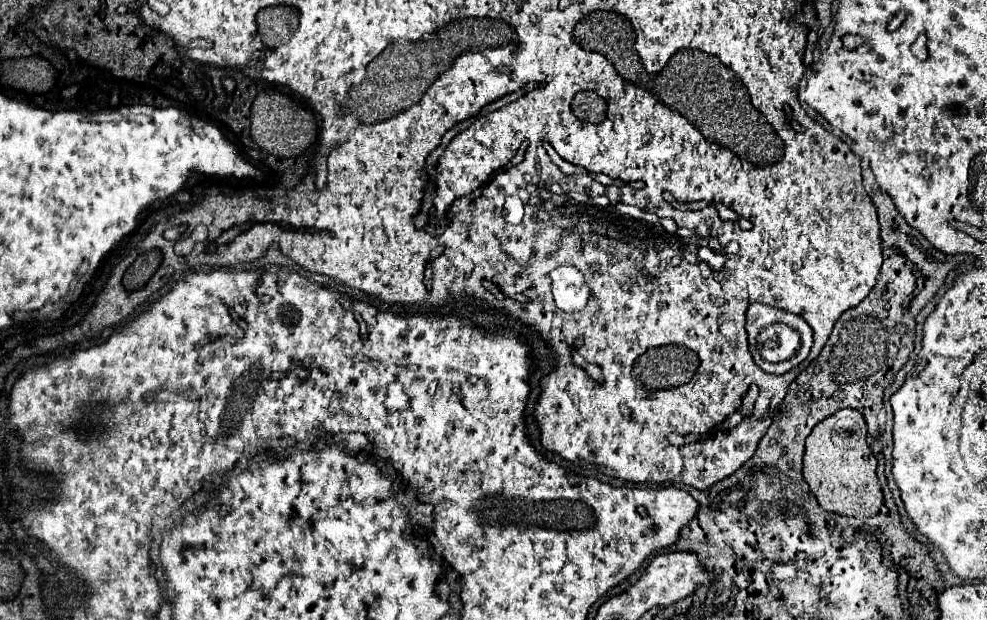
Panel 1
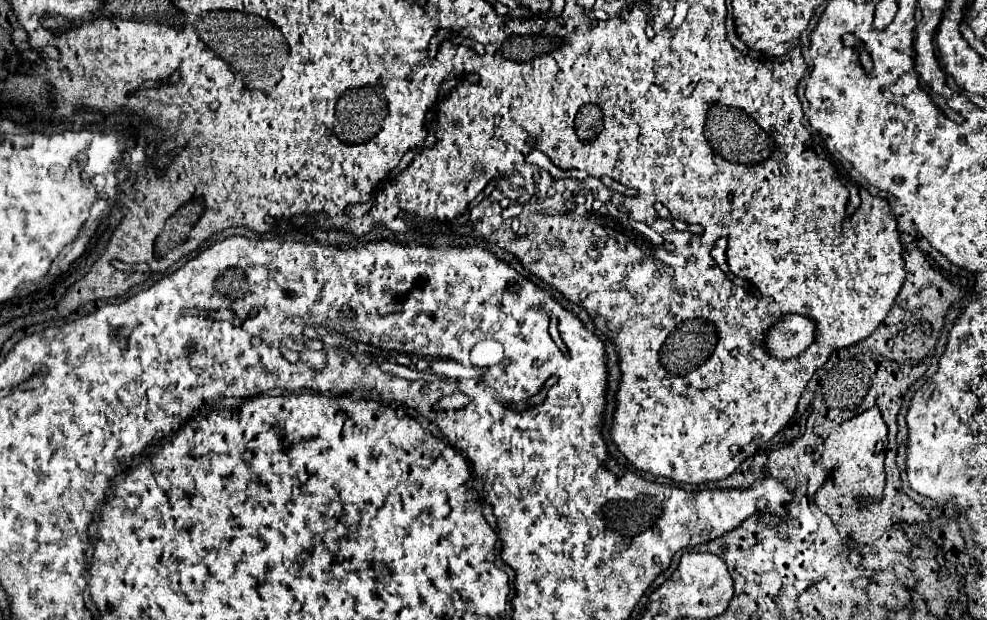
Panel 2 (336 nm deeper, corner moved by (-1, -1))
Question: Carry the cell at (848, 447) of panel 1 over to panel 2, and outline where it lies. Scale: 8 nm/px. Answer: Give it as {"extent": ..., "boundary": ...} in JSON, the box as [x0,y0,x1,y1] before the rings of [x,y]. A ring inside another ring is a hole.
{"extent":[823,407,887,499],"boundary":[[[871,407],[861,415],[845,421],[833,431],[823,443],[823,463],[829,475],[837,475],[843,479],[845,494],[853,497],[873,497],[877,499],[883,495],[885,487],[885,439],[887,439],[887,425],[879,407]]]}

